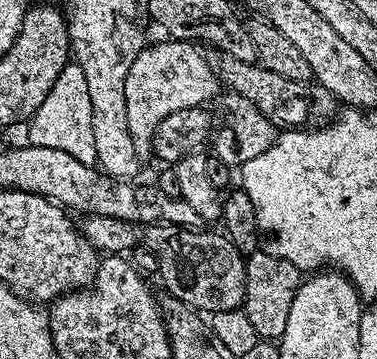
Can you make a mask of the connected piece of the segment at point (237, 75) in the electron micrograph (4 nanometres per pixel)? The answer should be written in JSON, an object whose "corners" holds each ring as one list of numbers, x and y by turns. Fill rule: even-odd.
{"corners":[[229,55,221,59,223,60,222,69,220,65,221,84,229,92,239,93,251,100,256,109,262,112,274,126,289,127,294,131,302,131,307,127,321,127,335,120,339,112,338,98,332,96,322,85,284,79,276,75,276,71,268,71,260,64,237,61,235,57]]}

